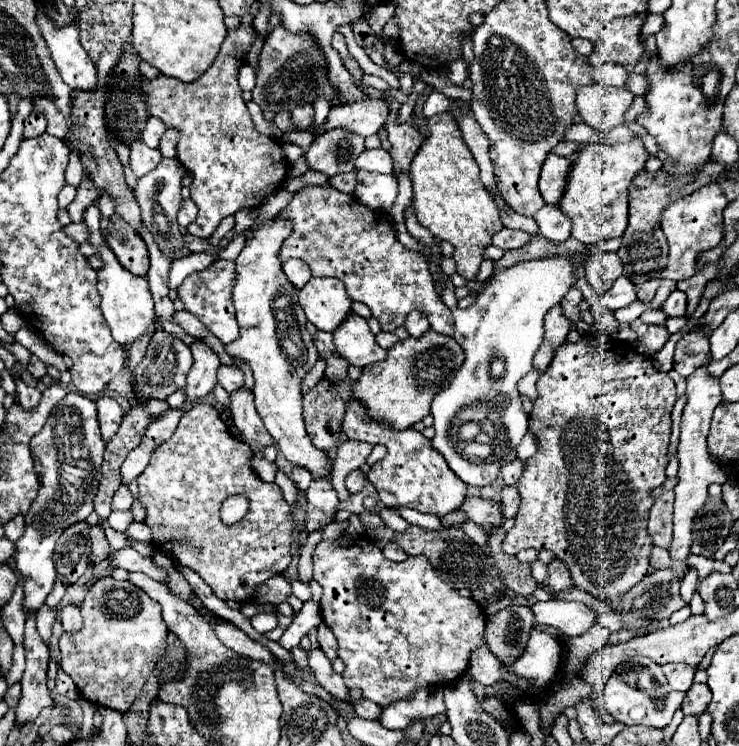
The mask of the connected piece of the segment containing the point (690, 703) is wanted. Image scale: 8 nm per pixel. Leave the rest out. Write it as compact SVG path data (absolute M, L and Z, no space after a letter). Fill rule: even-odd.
M694 683L684 697L684 703L682 703L684 715L702 715L706 711L706 705L710 703L710 699L712 699L712 693L710 693L708 685Z

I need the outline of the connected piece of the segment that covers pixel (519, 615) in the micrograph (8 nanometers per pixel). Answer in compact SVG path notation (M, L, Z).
M508 605L506 609L488 615L486 641L490 651L504 665L516 661L528 641L532 627L534 627L534 615L530 607Z

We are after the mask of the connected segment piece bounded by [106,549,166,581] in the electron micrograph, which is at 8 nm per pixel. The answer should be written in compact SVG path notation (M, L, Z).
M114 549L108 553L106 559L110 561L112 569L122 567L128 571L140 571L140 573L150 575L156 581L162 581L166 577L164 571L152 563L152 557L142 557L134 549Z

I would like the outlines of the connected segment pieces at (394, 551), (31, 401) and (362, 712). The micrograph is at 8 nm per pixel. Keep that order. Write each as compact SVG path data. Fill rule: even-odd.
M388 543L384 549L382 549L382 553L384 553L384 557L386 559L390 559L390 561L404 561L408 555L406 555L406 551L400 547L400 545L396 545L396 543Z
M16 379L16 391L18 391L18 403L20 403L20 407L26 409L26 411L32 411L32 409L38 405L40 397L42 397L40 389L28 387L28 385L26 385L24 381L20 381L20 379Z
M360 699L358 703L352 703L356 713L362 717L362 719L370 719L370 721L378 721L380 719L380 707L376 707L376 703L368 701L368 699Z

